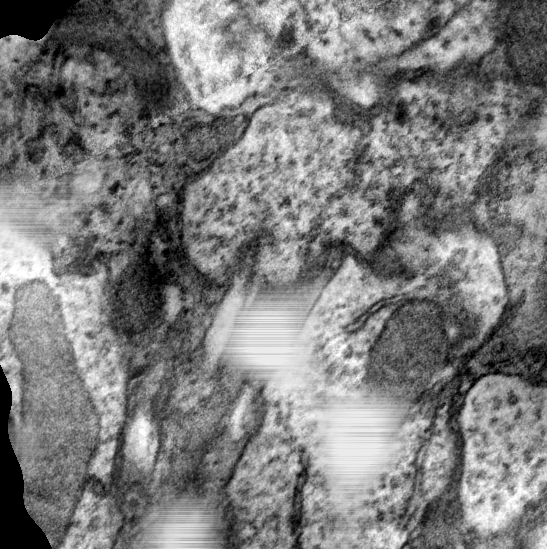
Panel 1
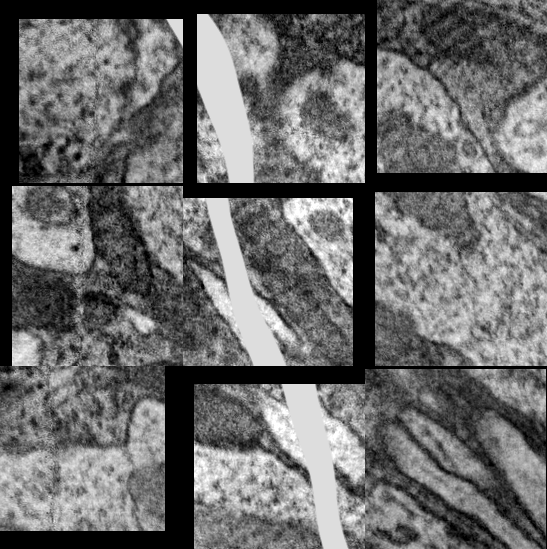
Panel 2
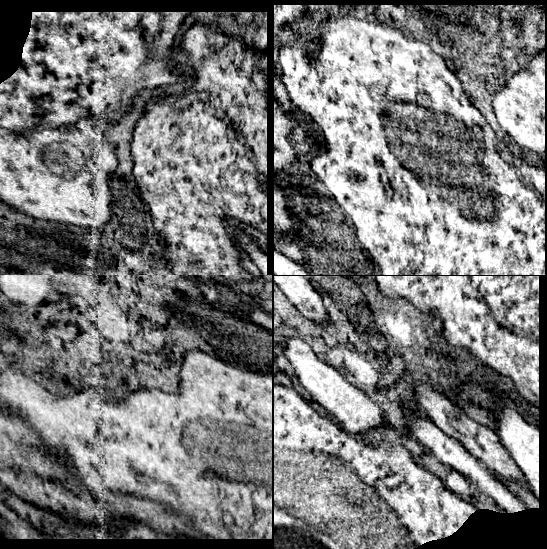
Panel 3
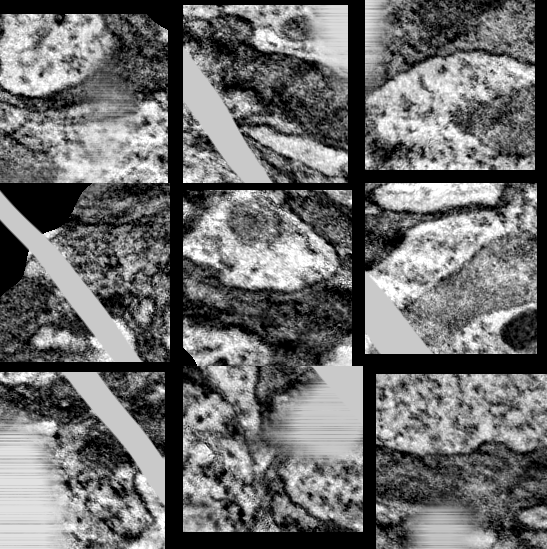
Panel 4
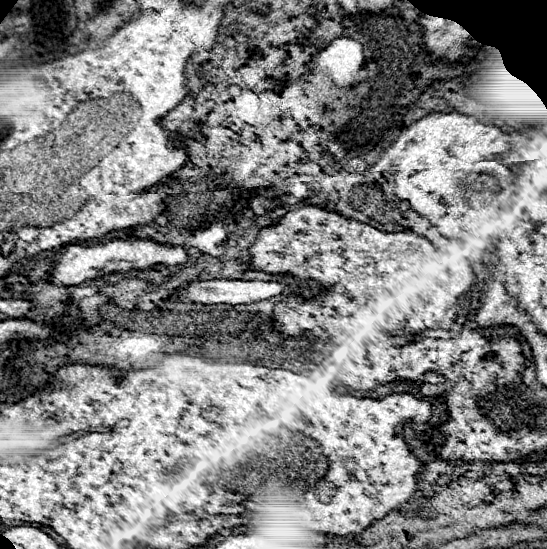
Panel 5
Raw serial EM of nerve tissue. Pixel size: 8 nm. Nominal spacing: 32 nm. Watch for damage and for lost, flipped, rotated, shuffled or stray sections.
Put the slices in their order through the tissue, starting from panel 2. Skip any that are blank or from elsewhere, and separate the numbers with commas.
2, 4, 3, 5, 1

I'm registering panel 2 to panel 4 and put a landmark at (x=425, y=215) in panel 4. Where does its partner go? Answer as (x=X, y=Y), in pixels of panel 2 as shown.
(x=283, y=453)

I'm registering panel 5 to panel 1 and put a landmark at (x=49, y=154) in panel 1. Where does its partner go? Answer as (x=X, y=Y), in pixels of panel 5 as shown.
(x=260, y=65)

